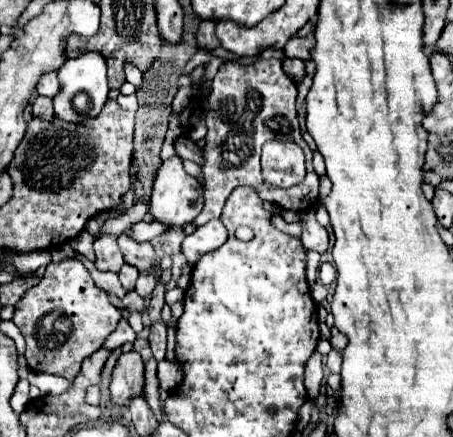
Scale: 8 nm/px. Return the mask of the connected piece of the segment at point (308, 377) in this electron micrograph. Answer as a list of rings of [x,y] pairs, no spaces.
[[[315,351],[311,355],[311,359],[307,361],[305,367],[305,387],[311,399],[315,399],[319,395],[321,389],[321,381],[323,381],[323,367],[321,367],[321,353]]]

